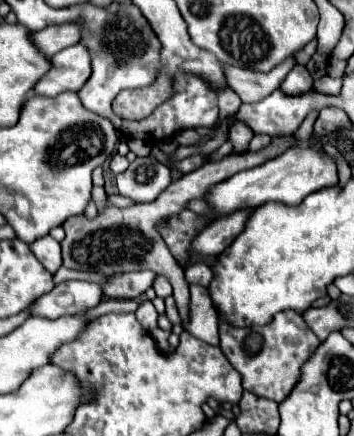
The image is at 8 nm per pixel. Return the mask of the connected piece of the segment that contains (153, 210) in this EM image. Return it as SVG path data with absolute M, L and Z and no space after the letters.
M275 138L267 148L259 152L245 152L245 154L229 154L219 162L205 162L201 168L185 174L181 180L171 182L171 186L153 202L149 204L133 204L129 208L115 208L107 206L103 212L99 212L95 218L87 218L85 214L77 214L71 220L63 224L65 238L61 242L63 250L63 266L71 270L85 270L85 272L99 272L103 276L133 272L133 270L153 270L155 274L165 276L173 286L173 298L177 302L179 314L183 320L187 320L187 302L189 302L189 286L183 278L183 268L177 264L177 260L171 256L169 248L165 246L163 238L157 232L157 224L163 218L169 218L171 214L179 214L185 204L191 198L203 198L209 190L209 186L227 180L229 176L237 174L239 170L255 168L269 158L275 158L277 154L283 154L283 150L289 148L291 138Z

